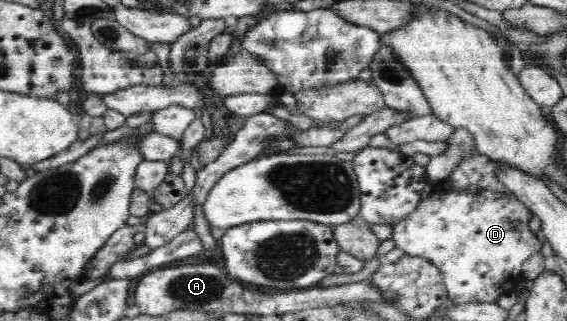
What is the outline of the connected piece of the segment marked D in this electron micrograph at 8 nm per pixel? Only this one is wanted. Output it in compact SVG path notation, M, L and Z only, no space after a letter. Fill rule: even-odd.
M471 145L467 151L463 151L450 178L443 182L445 195L431 191L407 219L392 227L392 239L396 247L407 255L420 255L430 260L441 270L443 286L453 302L497 304L501 296L515 291L526 280L522 265L540 252L543 239L529 228L529 222L535 221L534 213L511 188L500 181L502 171L501 163Z

